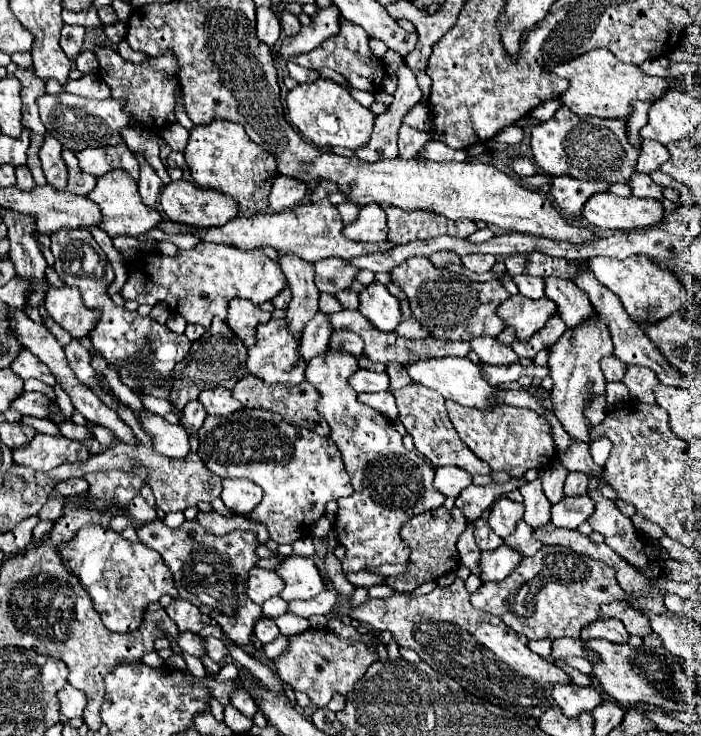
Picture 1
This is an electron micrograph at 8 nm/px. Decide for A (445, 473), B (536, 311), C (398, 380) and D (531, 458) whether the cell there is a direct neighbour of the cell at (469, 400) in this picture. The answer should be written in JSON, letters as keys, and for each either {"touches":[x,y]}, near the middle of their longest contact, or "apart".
{"A":"apart","B":"apart","C":{"touches":[407,373]},"D":{"touches":[468,406]}}

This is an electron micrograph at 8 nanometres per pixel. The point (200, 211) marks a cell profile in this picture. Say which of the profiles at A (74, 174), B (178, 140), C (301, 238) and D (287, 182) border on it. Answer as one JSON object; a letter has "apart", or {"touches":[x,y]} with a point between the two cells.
{"A":"apart","B":"apart","C":{"touches":[201,227]},"D":"apart"}

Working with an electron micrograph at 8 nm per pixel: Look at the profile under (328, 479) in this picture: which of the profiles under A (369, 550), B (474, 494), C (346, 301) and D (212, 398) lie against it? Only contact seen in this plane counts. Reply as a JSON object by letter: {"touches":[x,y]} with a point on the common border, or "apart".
{"A":{"touches":[344,467]},"B":"apart","C":"apart","D":{"touches":[224,415]}}

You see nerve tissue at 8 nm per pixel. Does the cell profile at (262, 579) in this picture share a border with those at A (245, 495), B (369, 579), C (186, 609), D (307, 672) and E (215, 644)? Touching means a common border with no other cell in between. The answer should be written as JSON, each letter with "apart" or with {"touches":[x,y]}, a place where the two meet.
{"A":"apart","B":"apart","C":"apart","D":"apart","E":"apart"}

